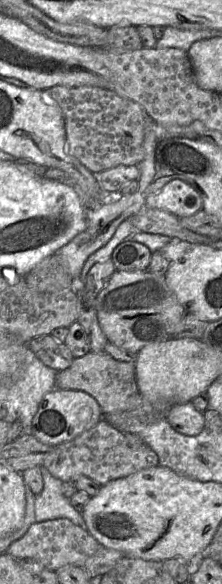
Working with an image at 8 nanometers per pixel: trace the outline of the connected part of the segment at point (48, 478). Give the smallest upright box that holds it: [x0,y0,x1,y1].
[35,466,86,528]

